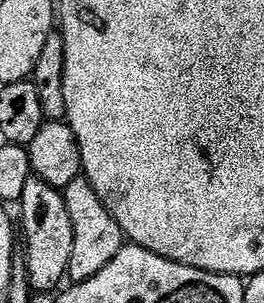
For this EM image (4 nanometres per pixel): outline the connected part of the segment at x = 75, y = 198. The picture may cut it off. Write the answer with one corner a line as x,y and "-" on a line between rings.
81,175
70,183
63,191
66,199
66,212
70,215
70,223
74,223
74,251
70,251
70,267
68,268
67,280
72,283
79,283
98,275
118,251
126,244
126,238
122,227
106,211
102,199
98,199
98,191
89,183
87,177

